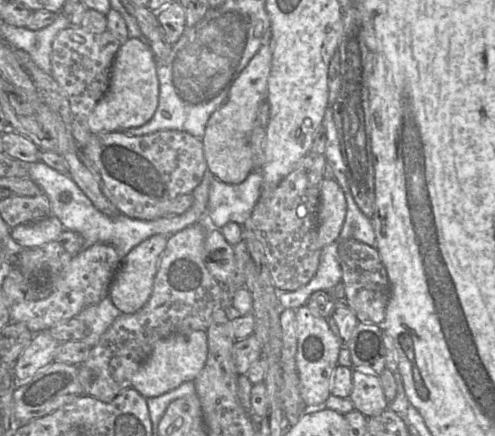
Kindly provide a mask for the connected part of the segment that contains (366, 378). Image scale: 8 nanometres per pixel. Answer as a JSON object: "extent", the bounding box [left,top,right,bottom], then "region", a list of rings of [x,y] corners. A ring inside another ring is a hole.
{"extent":[350,368,388,417],"region":[[[353,368],[350,400],[354,409],[366,417],[379,415],[388,407],[379,375],[364,369]]]}

